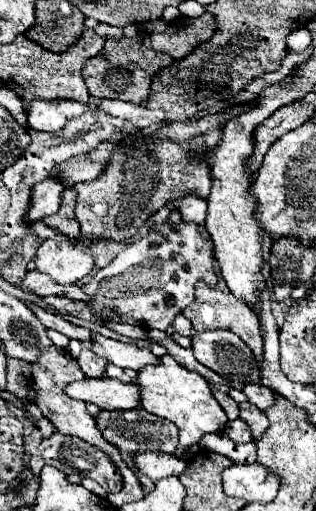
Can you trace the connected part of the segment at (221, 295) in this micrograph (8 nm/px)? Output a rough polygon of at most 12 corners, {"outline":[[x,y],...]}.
{"outline":[[199,282],[183,310],[193,328],[233,330],[263,354],[257,314],[225,282]]}

